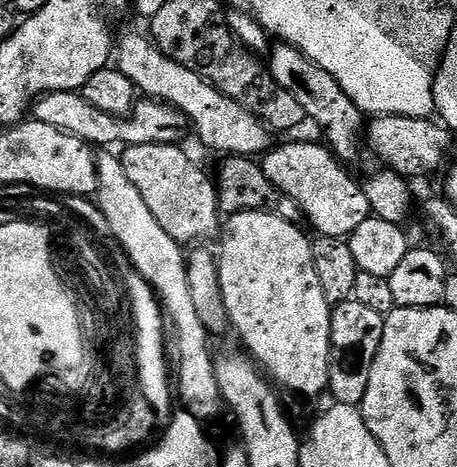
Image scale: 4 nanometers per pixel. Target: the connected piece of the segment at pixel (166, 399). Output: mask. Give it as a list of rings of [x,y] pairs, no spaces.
[[[119,249],[115,250],[114,253],[115,253],[114,261],[112,260],[112,263],[113,263],[113,266],[115,267],[115,270],[121,275],[122,283],[125,288],[125,292],[127,293],[127,296],[128,296],[128,299],[130,302],[130,306],[131,306],[132,312],[133,312],[133,322],[134,322],[134,327],[135,327],[136,336],[137,336],[137,338],[136,338],[136,365],[137,365],[137,371],[139,373],[139,381],[143,387],[143,392],[146,394],[147,400],[150,401],[151,407],[153,409],[155,409],[155,415],[156,415],[157,422],[161,426],[168,427],[168,426],[171,426],[174,421],[174,406],[172,407],[172,395],[170,393],[170,387],[168,385],[168,371],[169,371],[169,375],[170,375],[170,369],[169,369],[169,367],[167,369],[166,361],[164,359],[164,341],[162,339],[162,321],[164,322],[164,315],[162,312],[162,308],[159,304],[159,300],[156,298],[155,291],[152,289],[151,286],[149,286],[148,282],[144,278],[142,278],[142,276],[140,274],[138,274],[138,272],[136,270],[134,270],[134,268],[132,267],[132,263],[129,261],[127,255],[125,255],[125,253]]]

